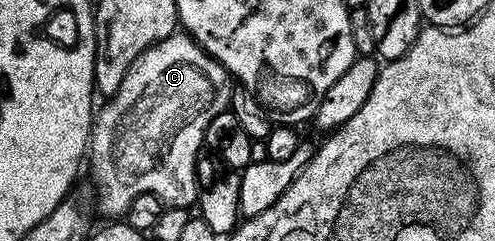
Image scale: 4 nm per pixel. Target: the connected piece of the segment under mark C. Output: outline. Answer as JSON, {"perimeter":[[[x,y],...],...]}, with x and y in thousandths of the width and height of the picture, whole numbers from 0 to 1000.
{"perimeter":[[[356,133],[297,207],[263,270],[242,365],[220,394],[188,477],[178,593],[178,689],[198,784],[198,855],[224,909],[253,892],[259,846],[285,805],[327,826],[343,863],[384,863],[400,830],[396,680],[416,581],[416,535],[430,490],[465,436],[469,328],[426,224],[400,195],[374,133]]]}

